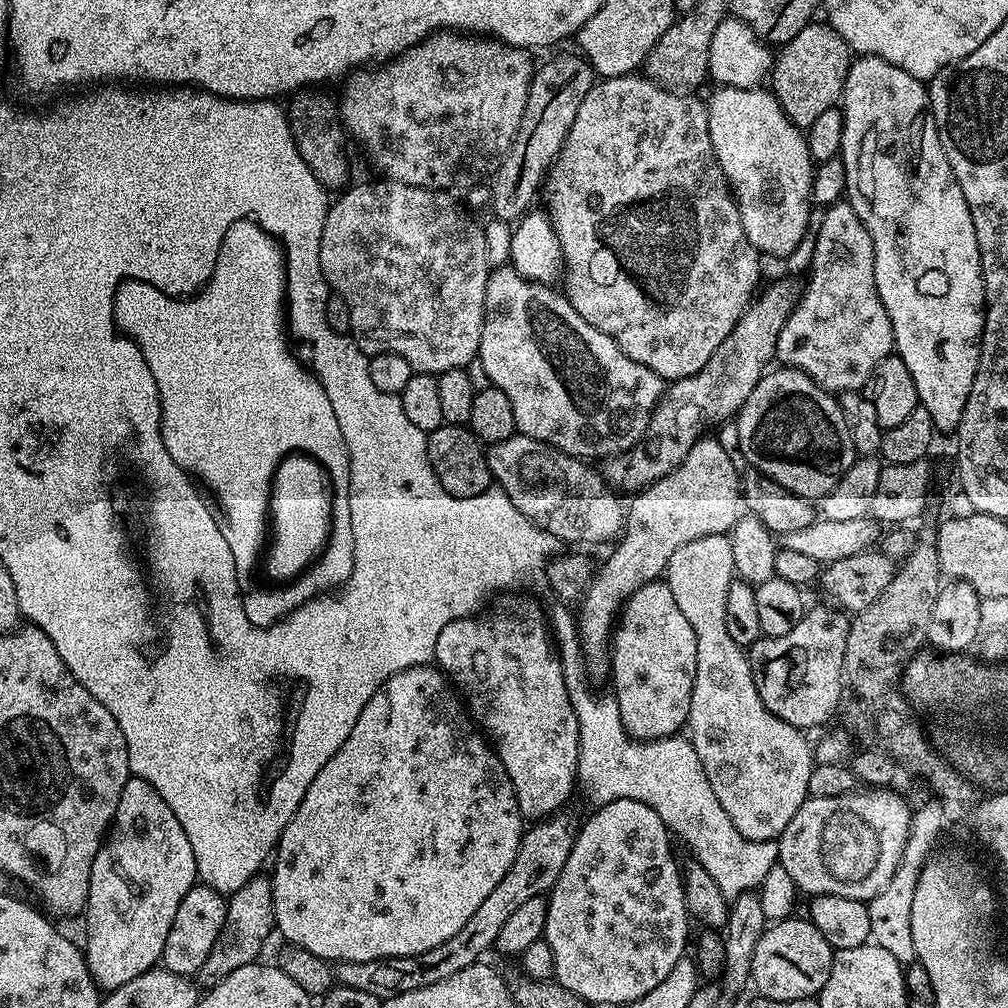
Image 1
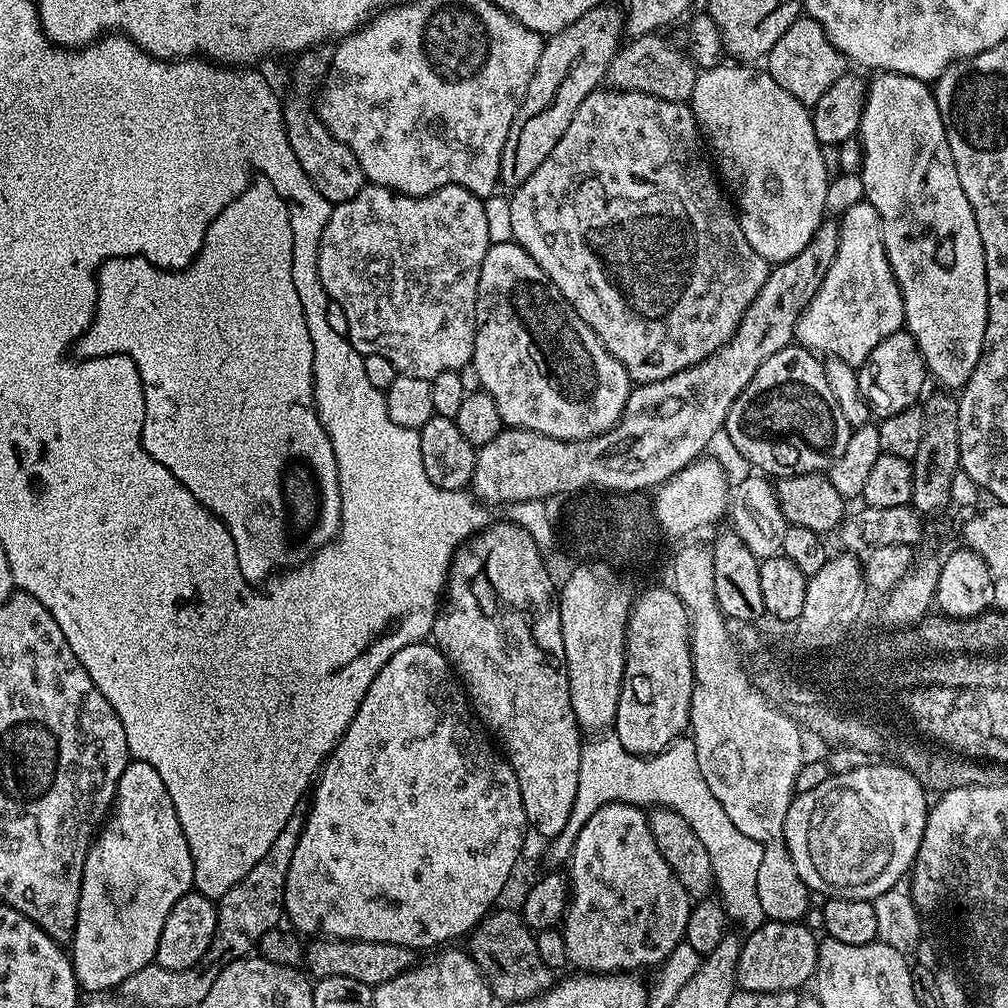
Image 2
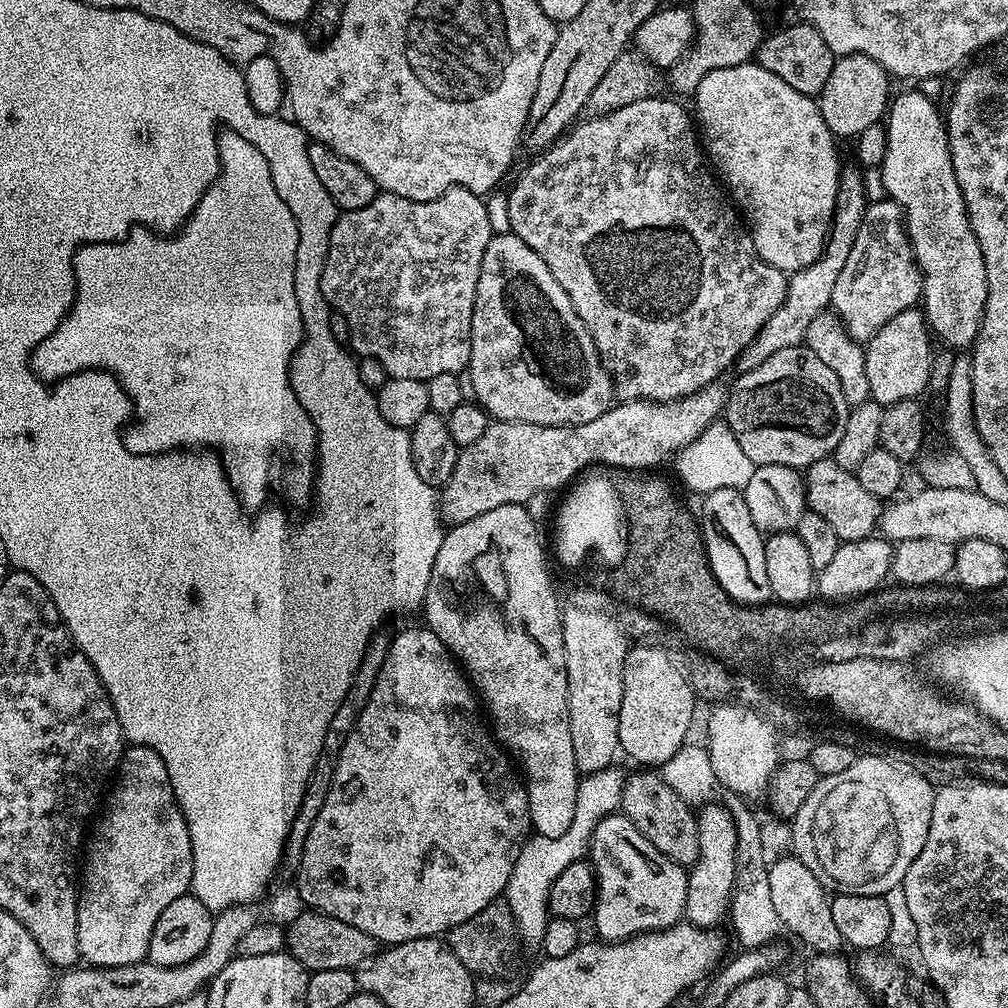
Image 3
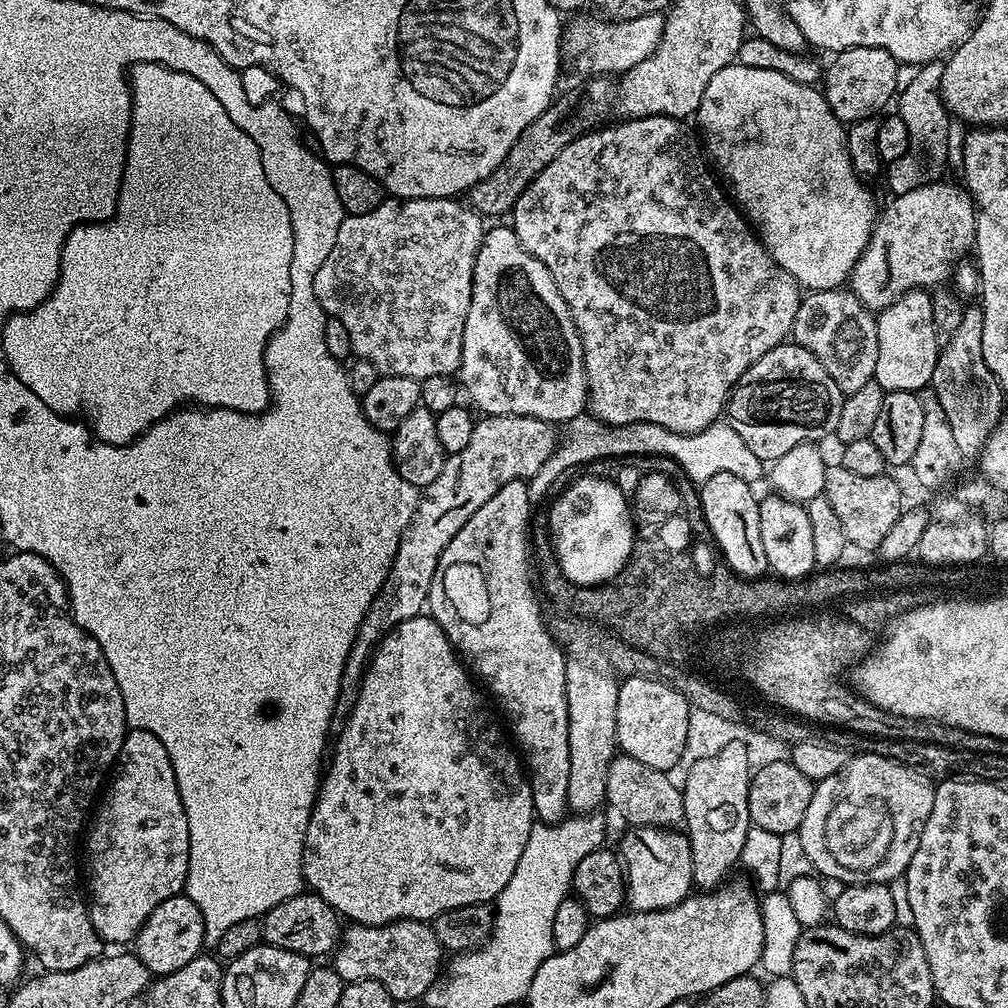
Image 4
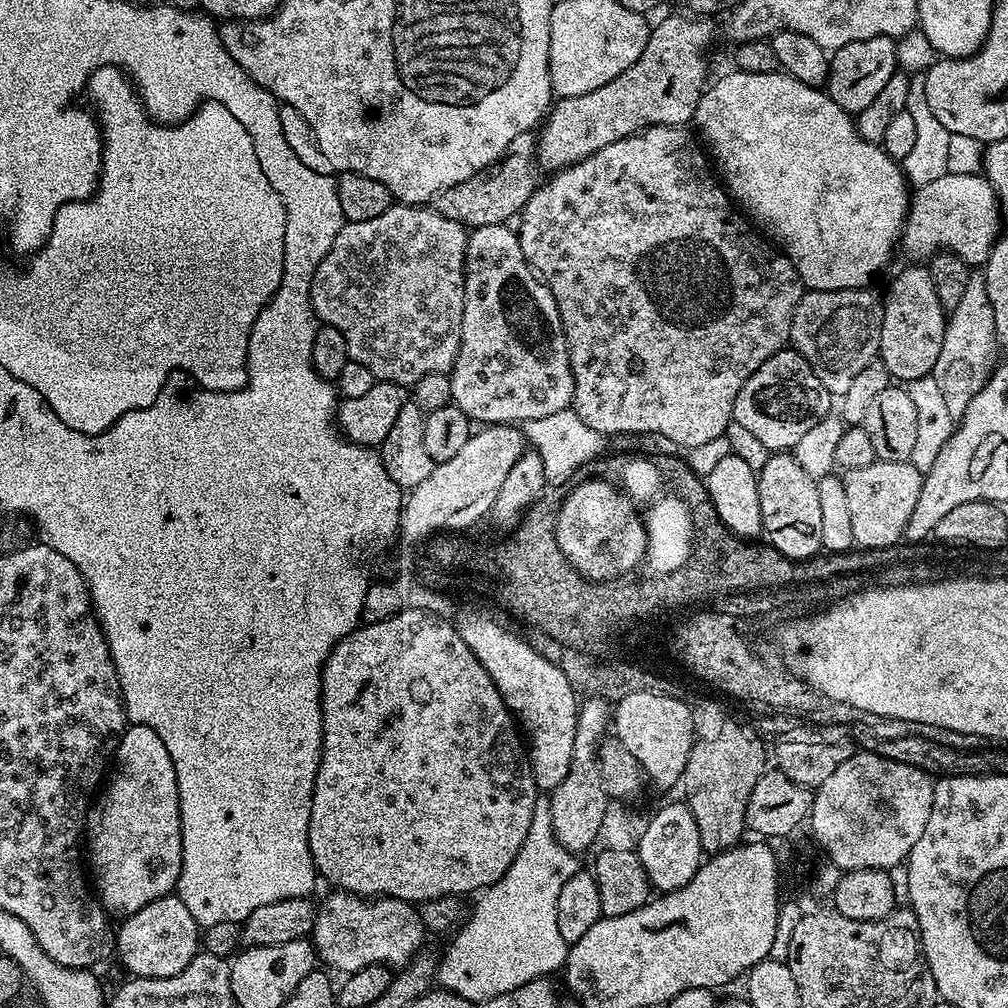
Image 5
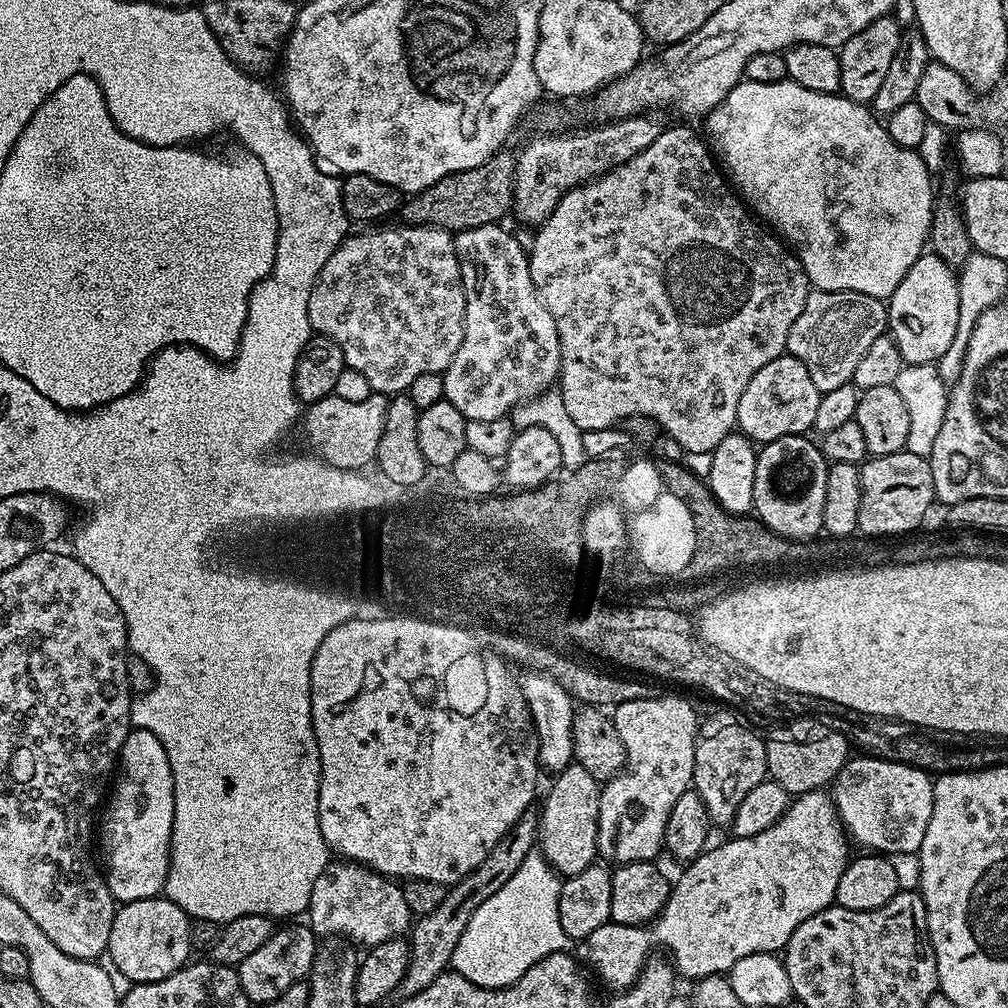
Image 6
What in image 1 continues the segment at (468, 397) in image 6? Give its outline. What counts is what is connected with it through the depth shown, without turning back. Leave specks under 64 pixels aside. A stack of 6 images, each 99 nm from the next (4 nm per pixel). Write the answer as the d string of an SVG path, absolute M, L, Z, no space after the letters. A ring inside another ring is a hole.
M496 266L489 271L478 357L478 366L489 375L491 387L510 398L517 433L581 458L607 458L637 447L648 435L652 410L663 396L666 382L654 370L634 362L614 338L590 326L563 291L552 287L544 292L546 284L536 288L539 282L524 284L526 279L511 266Z

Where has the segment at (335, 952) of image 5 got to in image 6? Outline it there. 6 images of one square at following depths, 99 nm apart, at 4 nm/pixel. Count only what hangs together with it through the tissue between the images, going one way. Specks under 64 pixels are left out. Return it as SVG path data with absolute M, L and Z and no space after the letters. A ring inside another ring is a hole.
M332 862L318 882L314 882L306 920L317 937L343 938L353 945L364 944L365 949L370 949L387 940L403 937L409 931L414 915L406 906L403 887L395 879L381 876L363 864Z

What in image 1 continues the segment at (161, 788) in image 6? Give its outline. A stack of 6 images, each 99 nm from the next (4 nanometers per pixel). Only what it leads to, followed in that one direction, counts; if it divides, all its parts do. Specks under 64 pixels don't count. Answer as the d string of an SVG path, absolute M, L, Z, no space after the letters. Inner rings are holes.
M129 775L126 786L122 786L122 798L118 798L116 819L92 863L88 904L82 913L82 921L88 927L88 937L82 940L84 961L101 989L126 986L130 978L138 978L138 974L161 963L174 914L178 914L178 905L197 880L194 850L190 850L186 830L174 818L174 810L162 802L162 794L150 782Z

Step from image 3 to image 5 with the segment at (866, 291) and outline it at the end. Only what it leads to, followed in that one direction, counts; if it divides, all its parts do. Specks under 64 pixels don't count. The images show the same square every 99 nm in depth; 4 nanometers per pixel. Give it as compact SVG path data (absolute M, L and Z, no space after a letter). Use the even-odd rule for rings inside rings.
M948 172L911 193L899 247L916 262L927 261L937 252L947 250L970 266L983 266L1001 234L1000 218L1000 199L987 176Z

